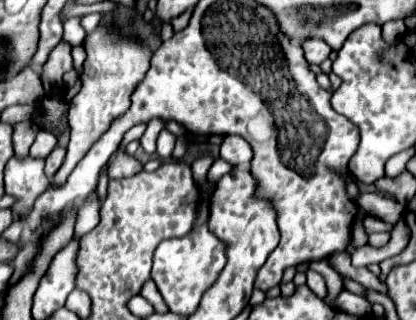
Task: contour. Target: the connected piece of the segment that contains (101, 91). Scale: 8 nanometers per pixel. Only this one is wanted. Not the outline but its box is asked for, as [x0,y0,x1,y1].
[54,22,152,184]

